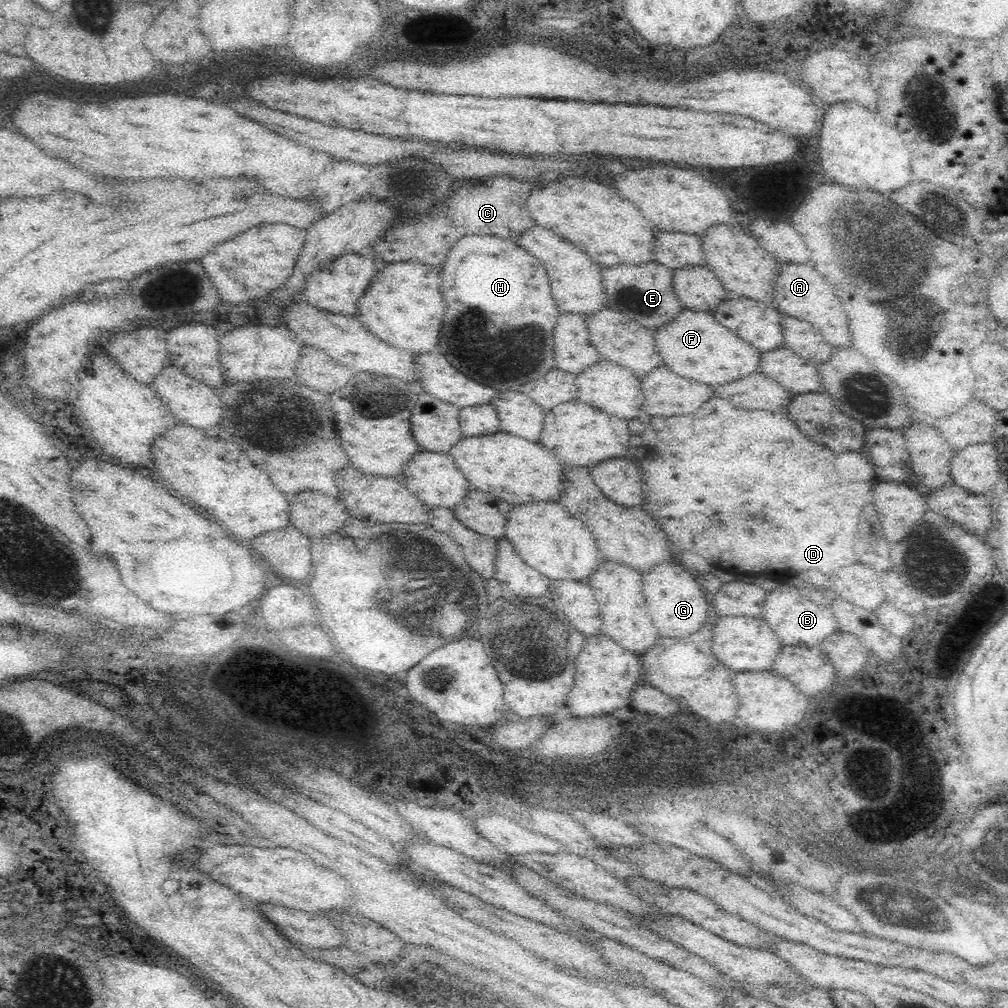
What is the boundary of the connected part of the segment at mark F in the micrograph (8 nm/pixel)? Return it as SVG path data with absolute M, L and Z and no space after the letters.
M684 308L672 324L666 324L654 334L656 348L664 356L666 366L670 366L670 370L678 376L704 382L710 386L722 386L758 372L761 353L734 332L730 332L726 326L718 324L712 314Z

